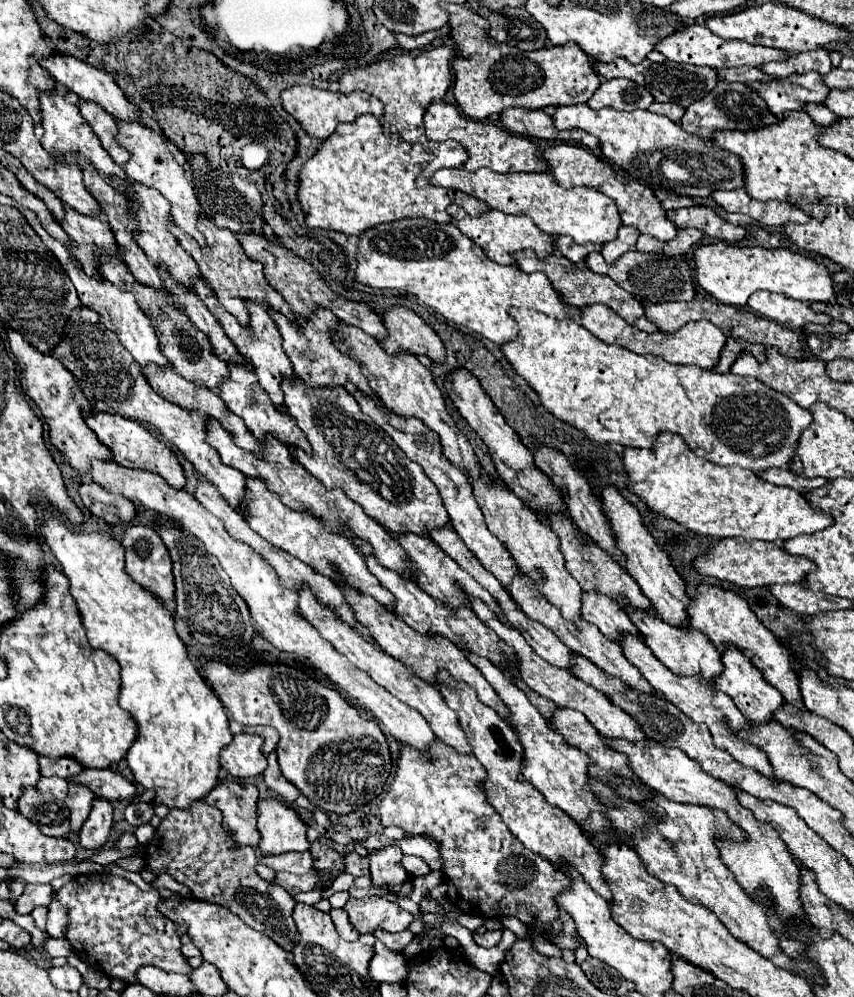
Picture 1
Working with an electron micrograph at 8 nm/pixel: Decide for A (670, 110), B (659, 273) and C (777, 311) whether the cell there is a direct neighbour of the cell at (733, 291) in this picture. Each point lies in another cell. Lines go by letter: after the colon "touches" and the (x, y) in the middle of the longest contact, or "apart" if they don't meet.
A: apart
B: touches (694, 275)
C: touches (776, 292)

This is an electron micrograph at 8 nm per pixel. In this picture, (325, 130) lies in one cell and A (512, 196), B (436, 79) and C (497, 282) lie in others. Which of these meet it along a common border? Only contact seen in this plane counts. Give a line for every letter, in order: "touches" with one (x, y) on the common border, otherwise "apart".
A: apart
B: touches (371, 95)
C: apart

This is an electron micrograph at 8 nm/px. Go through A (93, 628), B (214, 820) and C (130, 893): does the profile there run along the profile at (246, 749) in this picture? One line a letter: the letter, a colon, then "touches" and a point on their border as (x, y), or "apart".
A: touches (222, 749)
B: apart
C: apart

